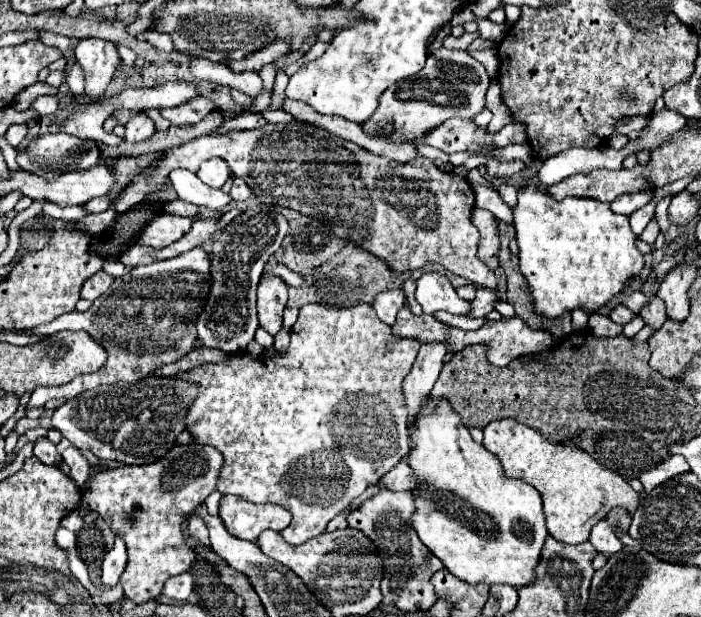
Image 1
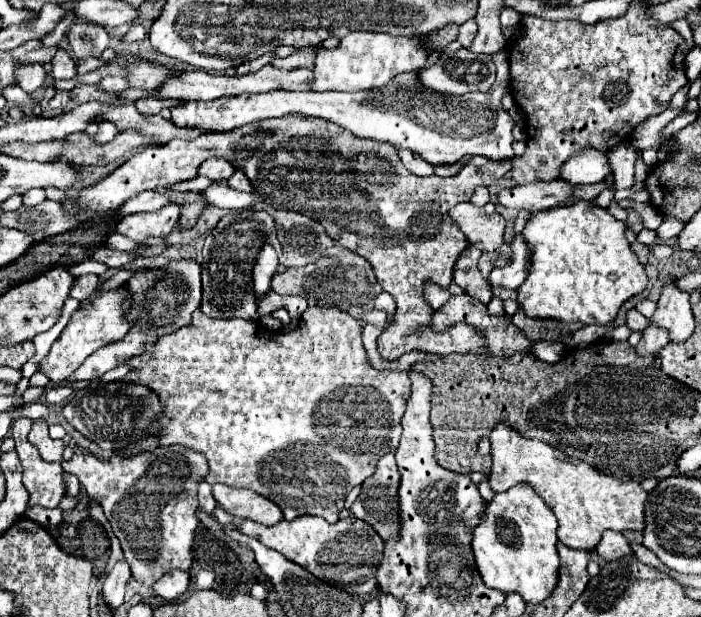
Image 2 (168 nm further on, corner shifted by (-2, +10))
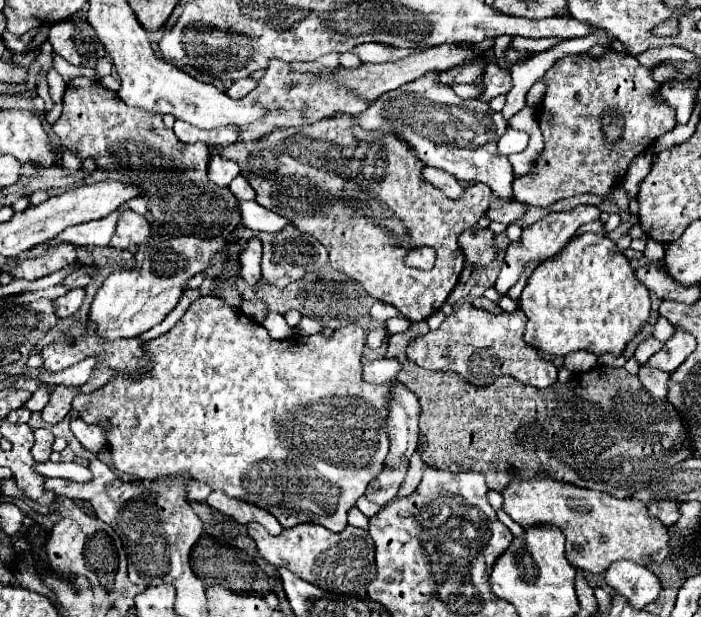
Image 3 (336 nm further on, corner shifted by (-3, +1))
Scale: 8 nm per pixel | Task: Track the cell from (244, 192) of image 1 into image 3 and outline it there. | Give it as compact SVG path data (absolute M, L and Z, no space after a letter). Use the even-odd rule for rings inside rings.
M237 175L237 177L231 181L229 189L235 193L235 197L239 197L239 201L255 199L255 191L253 191L253 187L249 185L249 181L243 179L243 175Z

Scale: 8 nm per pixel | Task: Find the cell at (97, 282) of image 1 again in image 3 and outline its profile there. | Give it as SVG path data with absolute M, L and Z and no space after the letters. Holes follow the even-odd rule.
M71 289L67 295L55 299L57 317L61 317L61 319L71 317L81 307L83 299L85 299L85 289Z

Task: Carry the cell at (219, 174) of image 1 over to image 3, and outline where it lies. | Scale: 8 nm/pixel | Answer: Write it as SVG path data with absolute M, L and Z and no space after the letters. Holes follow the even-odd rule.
M217 151L213 153L211 163L209 163L209 177L211 177L211 181L215 181L215 185L227 187L239 175L239 171L241 169L239 169L239 165L235 161L223 159Z

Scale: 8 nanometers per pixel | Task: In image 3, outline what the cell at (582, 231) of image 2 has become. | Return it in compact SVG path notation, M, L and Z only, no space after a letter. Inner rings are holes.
M585 233L573 239L563 249L563 253L555 255L549 263L541 263L529 277L521 293L521 303L521 311L527 315L527 331L523 335L523 341L555 357L565 357L573 351L589 351L597 357L611 353L619 357L625 351L627 343L633 341L637 333L647 325L651 313L649 291L635 279L633 267L625 255L609 237L595 233Z

